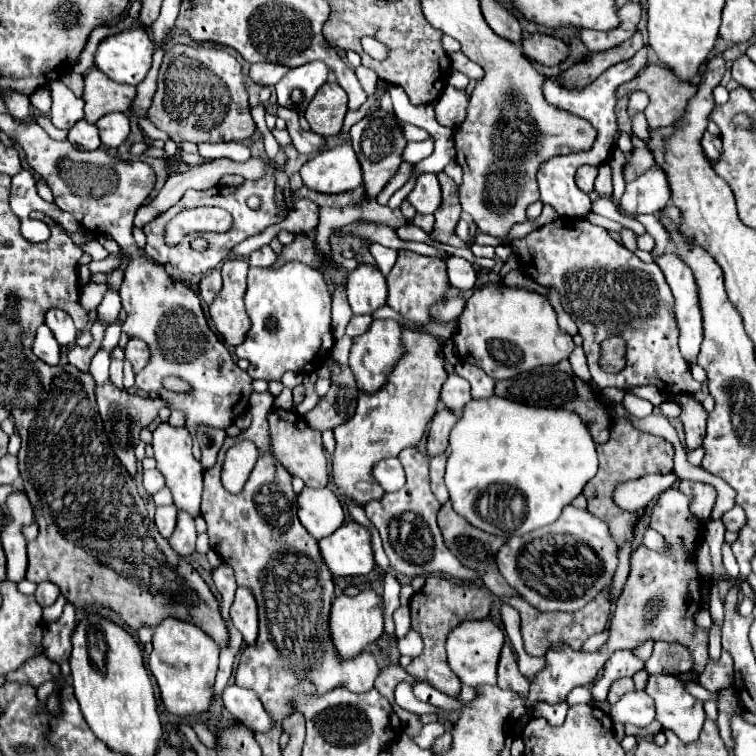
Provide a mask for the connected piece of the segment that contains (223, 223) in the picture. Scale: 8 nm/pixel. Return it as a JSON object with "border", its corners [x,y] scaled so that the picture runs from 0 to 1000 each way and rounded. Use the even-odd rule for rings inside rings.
{"border":[[[267,272],[267,275],[243,275],[220,296],[220,323],[235,325],[243,312],[251,307],[299,307],[304,304],[304,283],[294,275]]]}

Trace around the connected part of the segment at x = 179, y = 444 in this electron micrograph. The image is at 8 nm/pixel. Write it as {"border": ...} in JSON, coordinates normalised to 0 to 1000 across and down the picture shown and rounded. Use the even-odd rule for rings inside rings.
{"border":[[[214,558],[204,569],[204,606],[206,606],[206,619],[217,627],[220,643],[225,646],[230,656],[230,669],[235,675],[249,677],[254,685],[265,680],[265,656],[267,656],[267,630],[270,619],[267,614],[254,603],[254,579],[246,566],[230,566],[220,558]]]}

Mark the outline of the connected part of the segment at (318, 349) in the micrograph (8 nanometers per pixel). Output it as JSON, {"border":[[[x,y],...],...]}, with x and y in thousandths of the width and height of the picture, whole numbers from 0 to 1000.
{"border":[[[381,347],[370,354],[347,354],[328,360],[325,413],[333,423],[331,442],[312,458],[312,471],[331,479],[328,495],[347,503],[370,503],[376,492],[415,492],[434,474],[442,455],[437,431],[439,397],[421,357]]]}

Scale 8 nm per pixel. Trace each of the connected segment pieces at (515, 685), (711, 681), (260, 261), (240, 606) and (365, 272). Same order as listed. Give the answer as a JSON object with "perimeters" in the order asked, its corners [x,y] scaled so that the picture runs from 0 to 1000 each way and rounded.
{"perimeters":[[[[669,852],[664,857],[664,865],[661,865],[661,878],[659,878],[659,907],[661,910],[672,910],[672,913],[680,913],[690,921],[696,921],[698,915],[698,899],[688,892],[685,886],[685,876],[683,876],[683,868],[675,857],[675,852]]],[[[955,862],[952,873],[939,873],[937,870],[934,884],[929,889],[923,889],[923,893],[901,892],[899,899],[903,902],[919,899],[939,915],[950,915],[955,910],[963,910],[963,907],[968,907],[968,899],[971,899],[971,894],[968,894],[968,870],[966,870],[966,865]]],[[[347,325],[344,331],[331,336],[331,352],[360,352],[365,347],[365,336],[357,325]]],[[[315,778],[310,799],[304,804],[310,828],[320,836],[325,852],[336,852],[341,841],[341,804],[333,783],[328,778]]],[[[476,349],[460,362],[460,399],[468,415],[492,415],[511,402],[511,368],[489,349]]]]}

